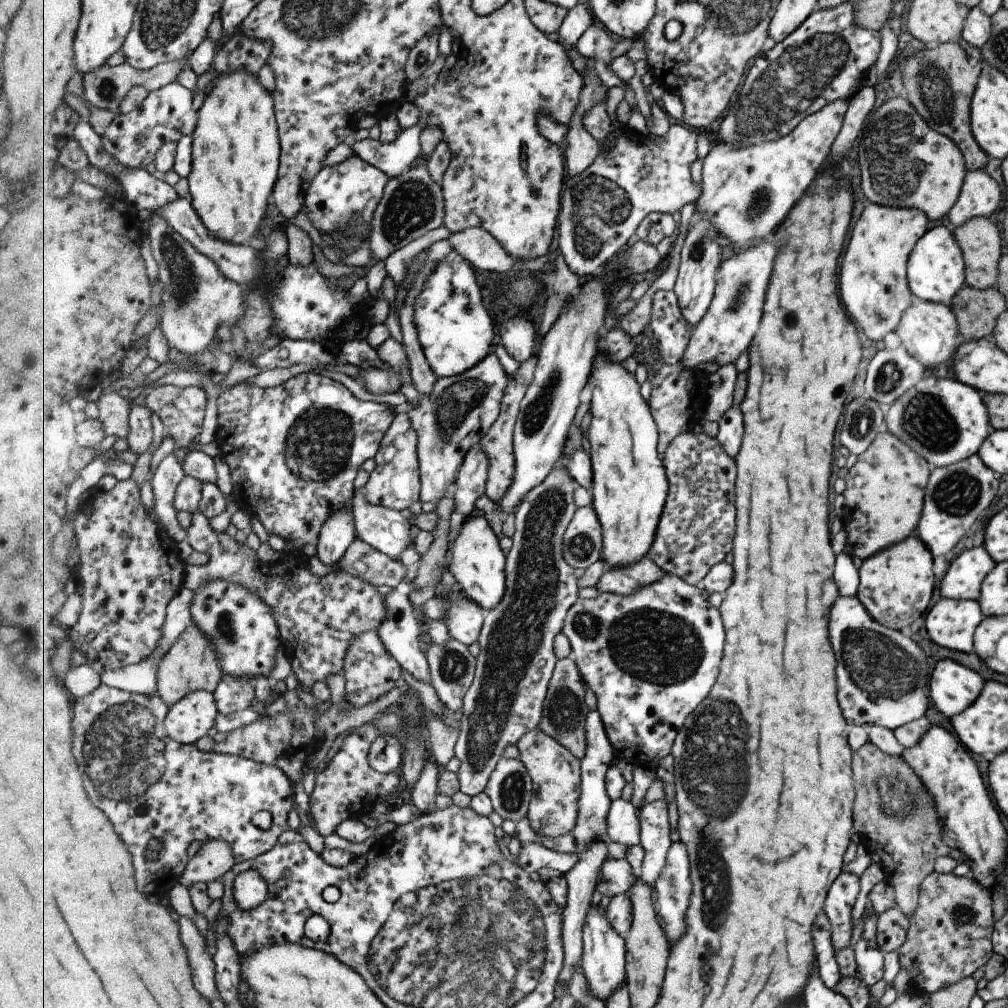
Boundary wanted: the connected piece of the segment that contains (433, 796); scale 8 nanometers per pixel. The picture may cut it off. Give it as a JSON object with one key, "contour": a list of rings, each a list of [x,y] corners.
{"contour":[[[432,756],[424,763],[420,780],[410,792],[408,800],[423,813],[435,813],[439,808],[436,804],[439,796],[438,782],[441,768]]]}

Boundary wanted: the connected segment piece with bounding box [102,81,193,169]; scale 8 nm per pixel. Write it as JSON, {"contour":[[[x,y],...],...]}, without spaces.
{"contour":[[[175,81],[156,91],[150,91],[141,106],[127,114],[117,114],[102,135],[103,146],[128,169],[147,168],[155,162],[158,150],[166,142],[181,140],[183,122],[192,115],[193,92]]]}

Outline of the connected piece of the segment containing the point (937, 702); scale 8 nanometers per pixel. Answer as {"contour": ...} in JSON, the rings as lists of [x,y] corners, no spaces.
{"contour":[[[939,660],[929,676],[928,692],[933,706],[948,719],[966,710],[981,694],[985,680],[953,660]]]}

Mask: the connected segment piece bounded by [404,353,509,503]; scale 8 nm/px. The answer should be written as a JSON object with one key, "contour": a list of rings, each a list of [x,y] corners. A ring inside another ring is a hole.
{"contour":[[[493,353],[464,374],[439,377],[429,396],[420,394],[416,407],[405,406],[419,440],[422,502],[436,503],[452,493],[459,477],[457,470],[460,472],[465,458],[500,418],[507,382],[509,374],[499,356]]]}

